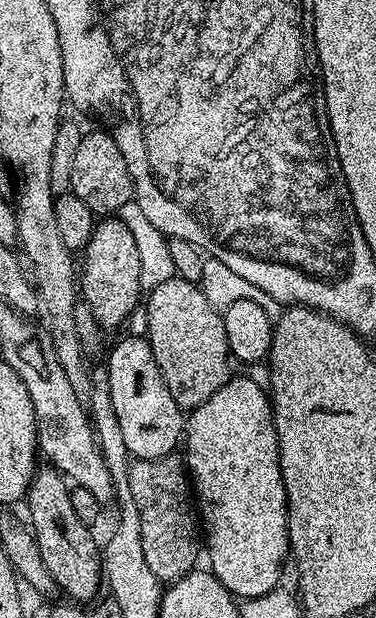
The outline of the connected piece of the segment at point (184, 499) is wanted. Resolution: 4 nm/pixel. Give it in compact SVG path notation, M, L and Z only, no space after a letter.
M171 454L157 460L133 459L128 466L126 492L137 502L143 553L151 573L160 582L180 580L187 572L193 571L197 567L196 555L202 552L198 520L190 499L190 476L186 471L185 457L178 455Z

